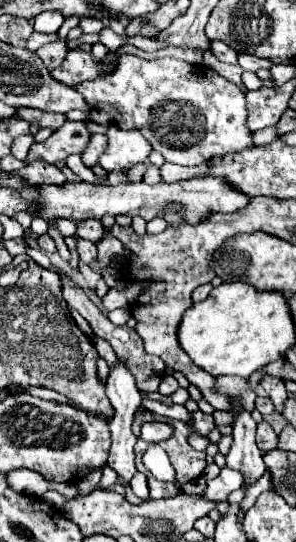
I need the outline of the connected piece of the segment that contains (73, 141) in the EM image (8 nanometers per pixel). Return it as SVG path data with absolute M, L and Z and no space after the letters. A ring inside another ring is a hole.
M65 122L45 142L31 146L27 162L33 162L37 158L43 158L49 164L67 160L69 154L83 154L89 140L91 132L87 130L87 122Z

